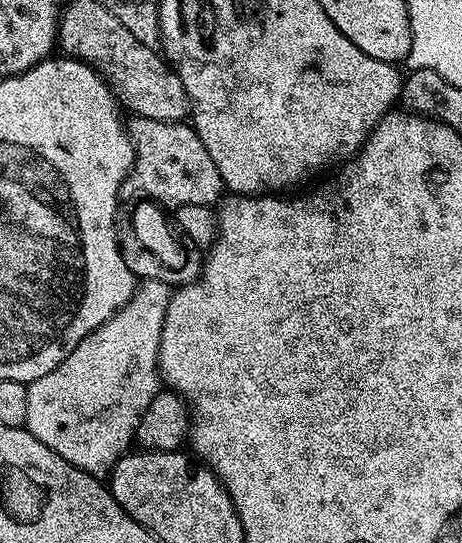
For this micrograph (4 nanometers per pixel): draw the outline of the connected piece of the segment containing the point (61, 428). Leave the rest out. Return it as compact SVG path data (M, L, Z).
M145 280L133 297L104 325L88 333L52 373L28 384L25 428L68 465L102 477L131 450L140 417L160 390L160 335L171 294L171 284Z

